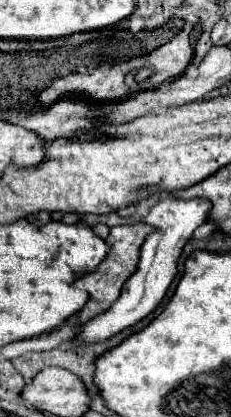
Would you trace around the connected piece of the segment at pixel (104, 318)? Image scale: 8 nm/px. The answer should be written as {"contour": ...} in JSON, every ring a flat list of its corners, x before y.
{"contour":[[160,195,160,199,152,205,150,213,144,219,150,227,154,227,154,231,146,237,146,241,140,249,140,263,138,263,136,273,124,283,124,289,122,289,122,295,118,297,118,301,106,313,102,313,102,315,90,319,86,325,82,325,76,331,76,337,86,343,104,341,110,335,120,333,126,327,132,327,134,323,144,319,148,313,152,313,158,307,158,303,164,299,164,295,178,271,176,265,178,265,178,257,182,253,182,247,192,237,194,229,206,221,208,211,210,211,208,201,202,201,202,199,182,201,182,199,174,199,170,195]]}

